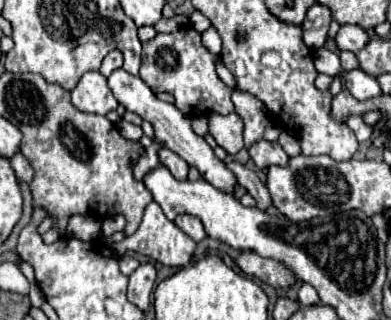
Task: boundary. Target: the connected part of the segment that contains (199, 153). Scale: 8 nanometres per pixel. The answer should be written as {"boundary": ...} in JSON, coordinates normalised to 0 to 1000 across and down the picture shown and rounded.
{"boundary":[[[297,216],[286,222],[286,234],[276,241],[276,272],[286,278],[292,303],[302,309],[307,328],[317,328],[327,347],[343,347],[353,353],[363,372],[384,378],[394,391],[394,441],[391,450],[373,463],[373,478],[355,497],[353,509],[340,528],[345,559],[363,563],[366,550],[389,525],[396,525],[407,513],[404,469],[409,459],[430,459],[435,472],[455,478],[471,503],[481,503],[481,516],[496,516],[506,522],[506,534],[522,547],[522,559],[532,572],[542,572],[547,584],[568,591],[568,597],[583,597],[593,603],[593,584],[604,578],[604,553],[593,534],[578,528],[578,516],[552,497],[552,484],[542,478],[537,453],[506,428],[491,397],[486,397],[486,366],[471,366],[440,322],[419,322],[409,316],[389,278],[358,247],[358,241],[343,241],[332,228],[322,228],[317,216]]]}

